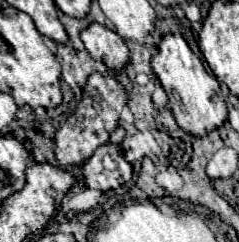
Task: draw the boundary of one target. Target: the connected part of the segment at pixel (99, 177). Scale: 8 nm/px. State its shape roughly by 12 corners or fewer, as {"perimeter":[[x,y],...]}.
{"perimeter":[[101,145],[83,165],[91,189],[119,189],[133,177],[121,145]]}

